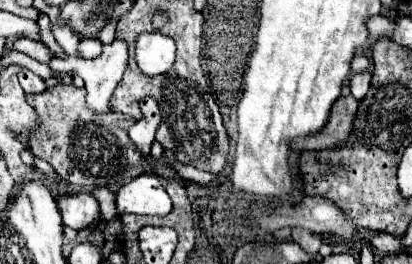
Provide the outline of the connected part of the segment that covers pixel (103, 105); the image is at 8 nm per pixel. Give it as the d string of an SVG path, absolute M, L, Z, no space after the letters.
M114 40L112 44L106 44L102 46L102 54L98 58L92 58L92 60L84 60L84 58L74 58L74 56L68 56L64 60L60 58L54 58L50 62L50 68L54 72L60 72L60 74L78 74L82 80L84 80L84 86L88 90L88 106L96 112L110 112L110 96L114 92L114 88L118 86L118 82L122 80L122 74L128 66L128 44L124 40Z

